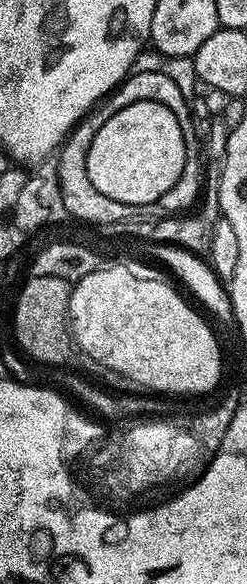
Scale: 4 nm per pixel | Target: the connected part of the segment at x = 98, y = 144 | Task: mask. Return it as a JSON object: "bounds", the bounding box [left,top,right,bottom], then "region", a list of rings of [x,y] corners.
{"bounds":[87,101,186,206],"region":[[[135,101],[135,105],[127,105],[119,109],[115,117],[107,117],[107,121],[103,121],[103,129],[99,129],[87,149],[87,174],[100,194],[127,205],[145,206],[148,203],[160,204],[171,185],[179,181],[179,173],[183,173],[186,161],[183,129],[179,129],[175,113],[171,113],[167,105],[159,105],[155,101]]]}

